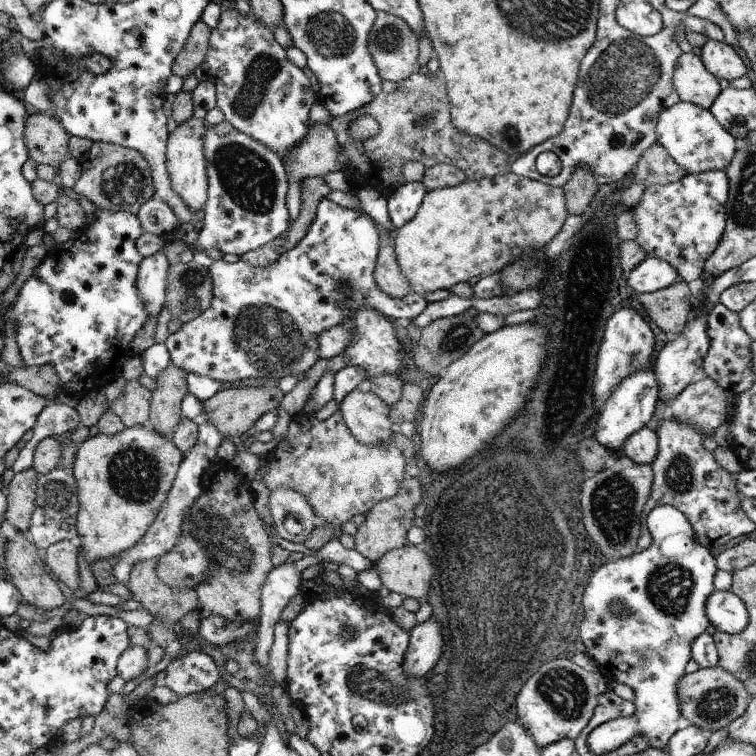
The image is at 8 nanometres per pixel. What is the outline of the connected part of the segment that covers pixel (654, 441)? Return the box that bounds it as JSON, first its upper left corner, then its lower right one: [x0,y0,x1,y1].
[622,427,658,465]

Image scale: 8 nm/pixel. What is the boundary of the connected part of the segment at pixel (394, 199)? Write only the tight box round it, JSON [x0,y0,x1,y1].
[387,182,427,229]

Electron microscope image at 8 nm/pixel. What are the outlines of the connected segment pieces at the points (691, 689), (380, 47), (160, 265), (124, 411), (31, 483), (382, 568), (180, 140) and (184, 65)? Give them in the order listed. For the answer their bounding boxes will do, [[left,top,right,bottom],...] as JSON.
[[677,665,750,735],[368,11,418,83],[137,250,170,317],[112,379,151,428],[5,466,37,535],[373,545,434,602],[168,117,208,213],[173,21,212,80]]

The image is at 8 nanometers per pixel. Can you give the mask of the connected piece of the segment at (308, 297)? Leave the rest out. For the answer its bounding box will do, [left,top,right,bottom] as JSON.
[165,200,427,382]

